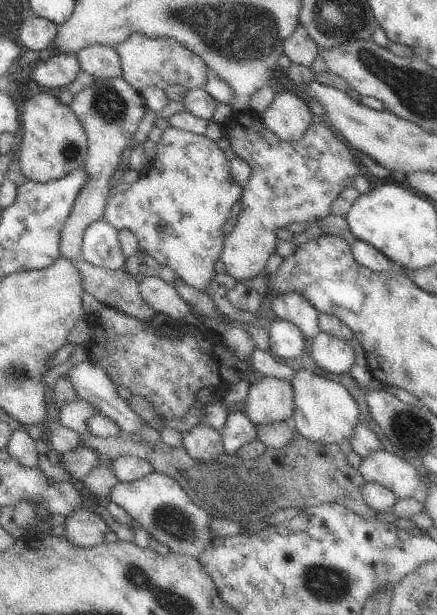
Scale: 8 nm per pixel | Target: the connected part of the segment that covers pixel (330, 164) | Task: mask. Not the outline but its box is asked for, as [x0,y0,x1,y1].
[219,109,363,282]

